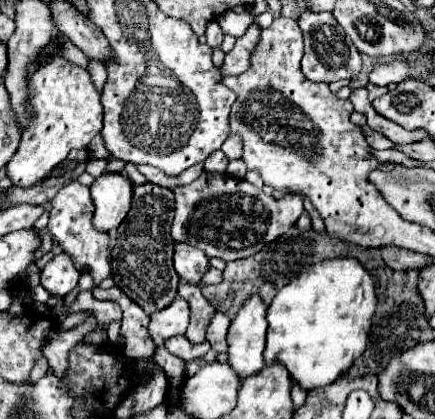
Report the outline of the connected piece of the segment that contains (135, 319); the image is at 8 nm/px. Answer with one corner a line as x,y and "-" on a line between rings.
94,287
92,289
94,297
100,301
116,301
122,307
124,319
122,319
122,331
120,331
120,339
122,339
122,349
128,357
152,357
154,355
154,339
148,333
148,323
150,323
150,315
146,315
144,309
140,309
134,301
130,301
122,291
118,291
116,287
110,289
100,289

